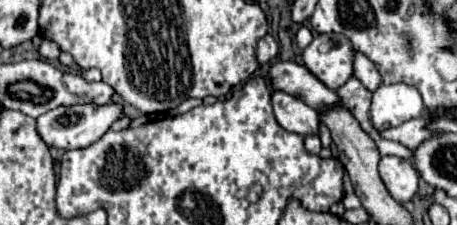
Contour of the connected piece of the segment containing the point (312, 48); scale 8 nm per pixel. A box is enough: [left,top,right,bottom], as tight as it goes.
[302,33,354,91]

